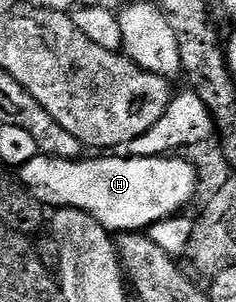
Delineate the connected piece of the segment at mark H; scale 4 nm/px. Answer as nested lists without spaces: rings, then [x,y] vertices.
[[[40,156],[29,160],[21,167],[21,181],[24,186],[30,190],[33,196],[37,196],[37,200],[43,203],[47,208],[66,208],[69,210],[84,210],[85,213],[91,214],[93,220],[97,220],[97,224],[101,224],[108,232],[143,232],[155,225],[159,221],[164,221],[167,218],[174,218],[183,210],[182,206],[192,205],[193,199],[196,197],[198,188],[198,174],[195,171],[193,164],[187,162],[183,156],[160,156],[158,158],[128,158],[120,156],[120,158],[111,158],[115,156],[90,156],[84,157],[82,160],[72,160],[69,158],[48,158]]]

